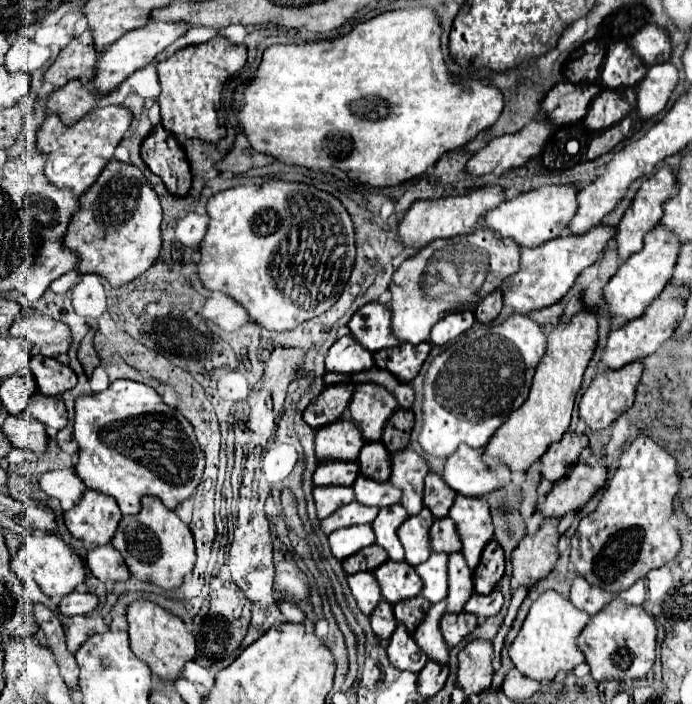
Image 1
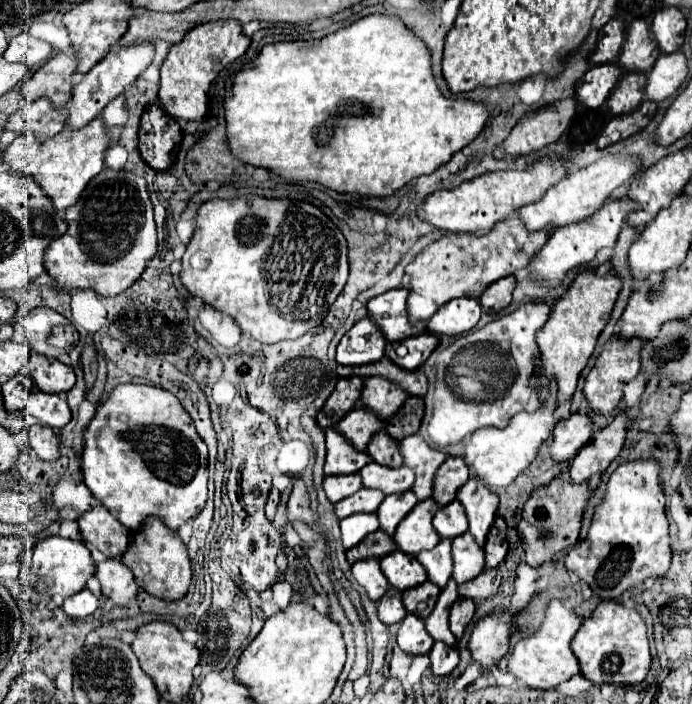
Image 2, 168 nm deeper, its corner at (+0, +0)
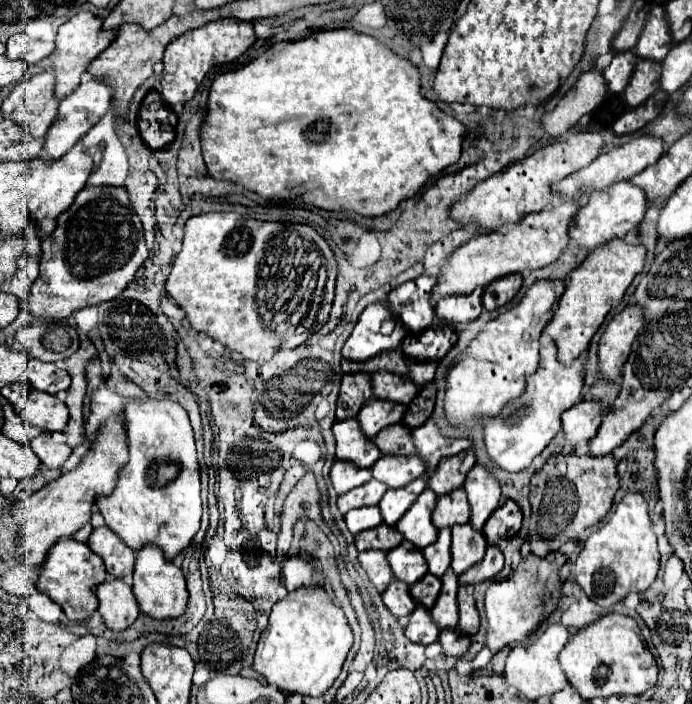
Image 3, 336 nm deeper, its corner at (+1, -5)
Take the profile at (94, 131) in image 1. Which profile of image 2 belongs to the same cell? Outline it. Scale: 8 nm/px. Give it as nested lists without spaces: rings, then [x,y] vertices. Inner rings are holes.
[[[97,116],[83,128],[65,128],[61,134],[49,138],[47,142],[39,142],[33,134],[19,134],[13,144],[5,150],[5,164],[13,172],[33,176],[53,198],[57,210],[65,210],[73,206],[85,186],[105,168],[105,150],[109,146],[107,126],[103,124],[103,116]]]

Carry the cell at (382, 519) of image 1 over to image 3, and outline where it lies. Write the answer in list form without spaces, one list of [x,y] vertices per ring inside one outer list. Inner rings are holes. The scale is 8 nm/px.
[[[422,477],[410,481],[406,487],[400,489],[388,489],[384,493],[384,497],[380,499],[378,507],[380,513],[384,517],[384,523],[388,523],[390,527],[396,525],[396,521],[408,511],[408,507],[416,501],[416,497],[426,489],[426,483]]]

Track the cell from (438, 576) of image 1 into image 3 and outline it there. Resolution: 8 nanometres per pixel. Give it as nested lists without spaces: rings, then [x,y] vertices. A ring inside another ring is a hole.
[[[442,527],[438,531],[438,539],[422,549],[428,569],[432,575],[442,577],[444,571],[450,567],[450,527]]]

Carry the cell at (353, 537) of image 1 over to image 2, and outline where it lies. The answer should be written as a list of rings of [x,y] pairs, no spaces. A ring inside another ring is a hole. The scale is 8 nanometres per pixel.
[[[353,514],[349,518],[341,520],[341,538],[343,548],[349,550],[357,546],[367,534],[373,534],[379,528],[375,514]]]

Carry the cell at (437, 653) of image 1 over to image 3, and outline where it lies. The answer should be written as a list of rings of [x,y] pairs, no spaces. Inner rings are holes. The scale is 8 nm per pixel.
[[[452,567],[442,575],[442,591],[432,607],[432,617],[440,625],[440,629],[456,627],[458,625],[458,603],[456,603],[456,591],[458,591],[458,577],[452,571]]]

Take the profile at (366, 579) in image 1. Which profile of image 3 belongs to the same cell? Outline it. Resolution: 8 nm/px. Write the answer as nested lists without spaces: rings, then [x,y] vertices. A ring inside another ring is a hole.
[[[364,551],[364,553],[360,553],[358,559],[360,559],[364,571],[368,573],[370,581],[376,585],[376,589],[380,593],[384,593],[388,589],[388,585],[392,583],[392,579],[394,579],[394,573],[392,573],[392,567],[386,559],[386,553],[382,553],[382,551]]]

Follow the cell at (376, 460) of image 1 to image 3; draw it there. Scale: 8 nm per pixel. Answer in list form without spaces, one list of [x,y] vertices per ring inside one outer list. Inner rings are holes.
[[[404,423],[386,427],[374,437],[374,441],[384,455],[416,455],[412,433]]]

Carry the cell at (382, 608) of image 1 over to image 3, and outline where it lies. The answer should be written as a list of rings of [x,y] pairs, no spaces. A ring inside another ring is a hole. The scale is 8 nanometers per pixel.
[[[394,579],[390,583],[390,587],[382,593],[382,599],[384,599],[386,607],[390,609],[390,613],[396,615],[396,617],[410,615],[414,611],[414,607],[416,607],[416,601],[410,595],[410,587],[404,585],[398,579]]]

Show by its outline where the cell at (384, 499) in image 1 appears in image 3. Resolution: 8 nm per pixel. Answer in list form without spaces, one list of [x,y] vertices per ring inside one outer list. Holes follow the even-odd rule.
[[[382,455],[372,467],[374,477],[392,489],[408,485],[408,481],[424,475],[426,471],[428,465],[418,455]]]

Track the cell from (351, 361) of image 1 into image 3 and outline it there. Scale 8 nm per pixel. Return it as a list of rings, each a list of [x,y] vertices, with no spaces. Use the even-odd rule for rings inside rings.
[[[386,303],[368,305],[362,311],[352,335],[348,337],[342,355],[352,361],[364,361],[370,359],[372,355],[378,355],[380,351],[400,347],[402,339],[406,337],[404,323],[398,323],[390,335],[380,333],[380,325],[388,317],[392,317],[392,313]]]

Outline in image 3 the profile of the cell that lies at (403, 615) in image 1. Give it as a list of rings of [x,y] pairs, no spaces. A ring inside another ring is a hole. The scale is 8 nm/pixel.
[[[426,573],[418,583],[414,583],[412,587],[410,587],[410,591],[412,591],[412,597],[418,601],[418,603],[422,603],[424,607],[432,607],[434,603],[436,603],[436,597],[438,597],[438,593],[440,593],[440,579],[436,577],[436,575],[430,575],[430,573]]]

